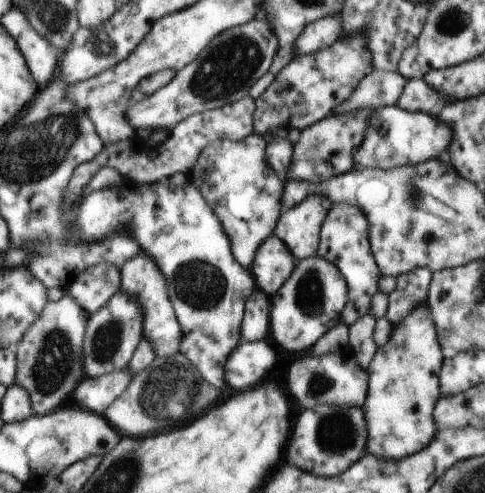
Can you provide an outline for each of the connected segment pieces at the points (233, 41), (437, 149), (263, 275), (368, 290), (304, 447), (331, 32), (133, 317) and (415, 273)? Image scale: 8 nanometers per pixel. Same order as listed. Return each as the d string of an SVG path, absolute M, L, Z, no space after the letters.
M261 15L242 26L221 32L193 63L178 71L176 79L142 102L131 103L126 110L130 126L134 126L136 132L147 127L169 129L188 116L244 99L250 88L268 72L278 43L277 34Z
M396 105L374 109L366 127L365 139L354 152L356 168L393 169L408 164L420 164L447 152L452 142L452 130L438 116L425 112L408 112Z
M272 234L256 250L251 271L254 272L254 280L257 280L259 288L273 296L292 276L296 263L294 254L290 254L286 244Z
M336 202L328 211L321 230L321 244L317 254L326 257L341 270L349 286L349 302L346 303L341 321L351 326L357 319L368 314L374 296L380 292L381 269L373 256L370 241L370 224L366 214L358 206Z
M316 405L305 411L298 411L294 432L290 438L288 460L294 468L313 472L316 476L338 476L358 462L367 451L368 432L363 408L346 408L345 406Z
M341 13L332 14L304 27L296 40L294 55L314 54L314 52L333 46L344 34L340 18L342 18Z
M118 290L106 304L89 315L89 326L85 342L85 375L96 378L127 368L138 344L144 336L144 318L140 304Z
M416 268L398 276L396 289L389 294L386 318L392 325L401 323L414 312L418 304L426 304L426 292L432 286L432 271L429 268Z

